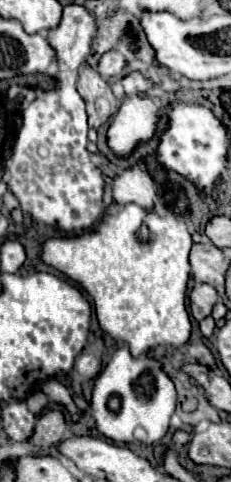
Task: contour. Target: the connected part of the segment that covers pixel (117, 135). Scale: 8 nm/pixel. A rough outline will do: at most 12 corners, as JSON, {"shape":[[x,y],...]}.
{"shape":[[131,71],[107,143],[127,157],[155,135],[159,109],[145,95],[153,81]]}

